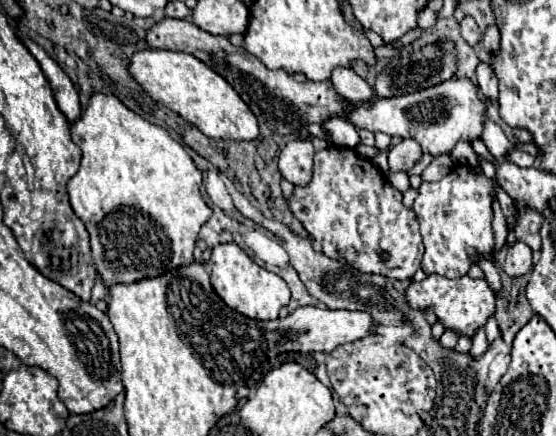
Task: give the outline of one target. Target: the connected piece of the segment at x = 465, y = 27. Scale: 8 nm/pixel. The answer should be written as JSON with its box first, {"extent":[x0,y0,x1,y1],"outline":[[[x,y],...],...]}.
{"extent":[461,16,481,46],"outline":[[[465,16],[461,20],[461,36],[467,40],[469,46],[473,46],[481,38],[481,32],[479,32],[479,28],[471,16]]]}

